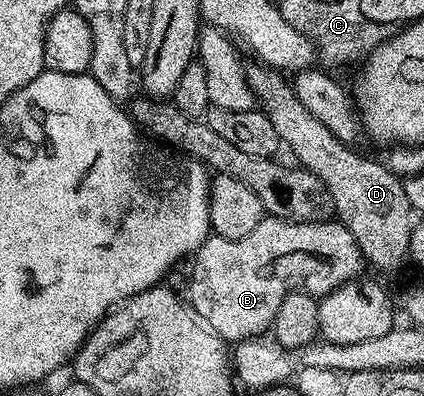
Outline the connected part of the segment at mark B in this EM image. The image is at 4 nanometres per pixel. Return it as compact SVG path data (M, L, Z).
M262 217L259 227L243 239L228 241L210 235L192 256L193 269L185 285L183 297L194 313L226 343L236 343L247 337L262 336L272 326L279 303L294 291L304 290L320 299L343 283L362 276L363 258L351 231L336 219L324 221L285 221L282 217Z

